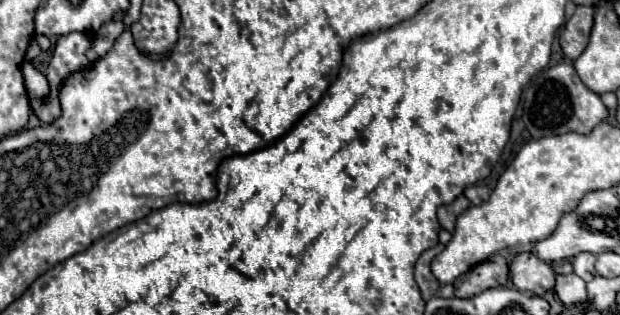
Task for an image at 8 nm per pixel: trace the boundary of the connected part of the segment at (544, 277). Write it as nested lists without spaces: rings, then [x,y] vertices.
[[[517,252],[509,268],[511,280],[519,290],[529,290],[531,294],[543,296],[555,286],[555,272],[533,252]]]

